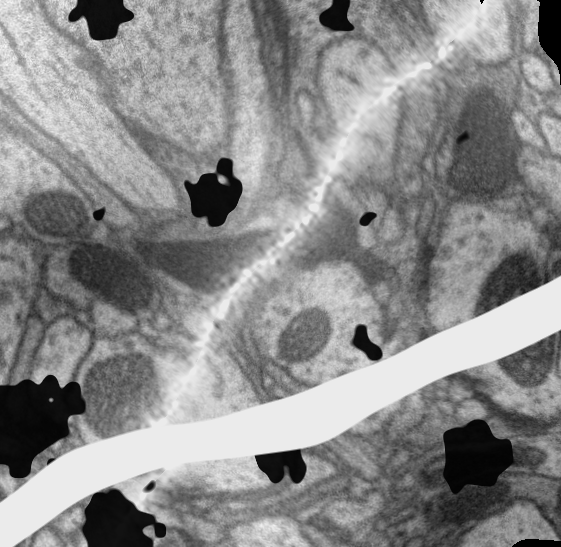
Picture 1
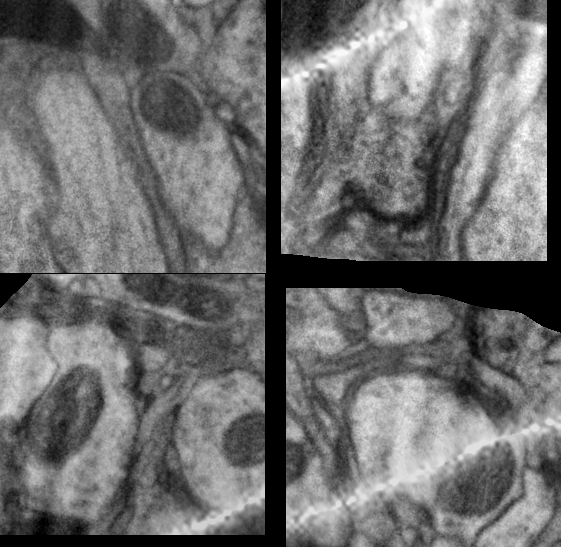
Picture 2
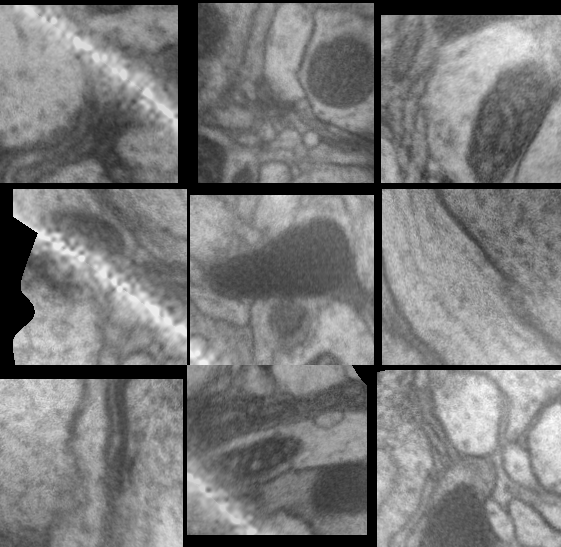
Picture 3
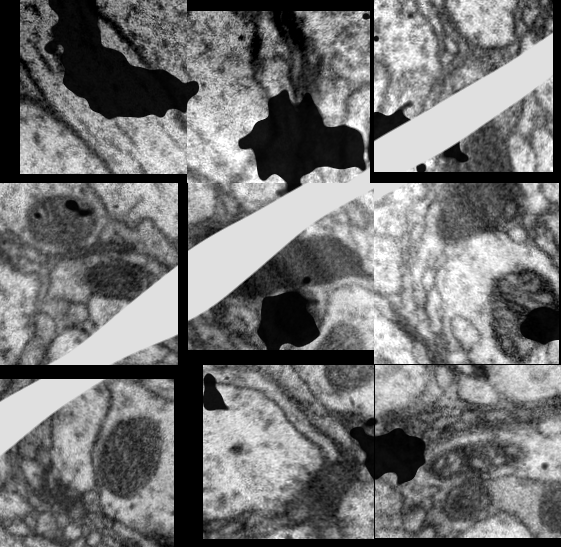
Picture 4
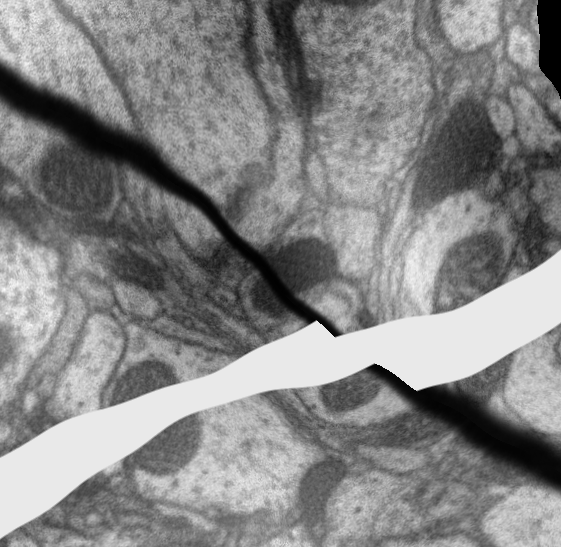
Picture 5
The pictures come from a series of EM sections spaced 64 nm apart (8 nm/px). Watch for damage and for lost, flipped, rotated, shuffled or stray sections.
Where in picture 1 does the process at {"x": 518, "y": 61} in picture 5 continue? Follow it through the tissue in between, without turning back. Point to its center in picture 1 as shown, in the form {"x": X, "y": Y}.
{"x": 537, "y": 72}

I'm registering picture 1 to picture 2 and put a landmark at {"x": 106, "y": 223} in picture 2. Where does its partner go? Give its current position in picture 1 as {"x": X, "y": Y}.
{"x": 67, "y": 100}

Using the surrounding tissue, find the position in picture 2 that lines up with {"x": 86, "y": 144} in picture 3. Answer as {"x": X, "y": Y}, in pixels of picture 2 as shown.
{"x": 371, "y": 354}

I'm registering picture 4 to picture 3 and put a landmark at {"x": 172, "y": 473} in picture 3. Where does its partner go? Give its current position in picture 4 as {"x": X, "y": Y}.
{"x": 360, "y": 64}

